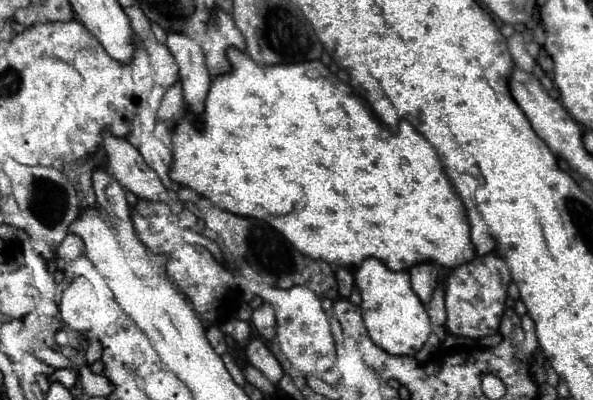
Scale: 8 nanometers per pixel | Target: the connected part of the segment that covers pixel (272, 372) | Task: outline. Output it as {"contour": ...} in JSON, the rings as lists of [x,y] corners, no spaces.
{"contour":[[[250,338],[242,352],[244,352],[246,360],[248,360],[254,368],[258,368],[268,380],[274,380],[274,384],[276,384],[276,380],[282,378],[282,374],[284,374],[284,372],[282,372],[282,366],[280,366],[278,360],[270,354],[270,350],[262,344],[262,340]]]}

